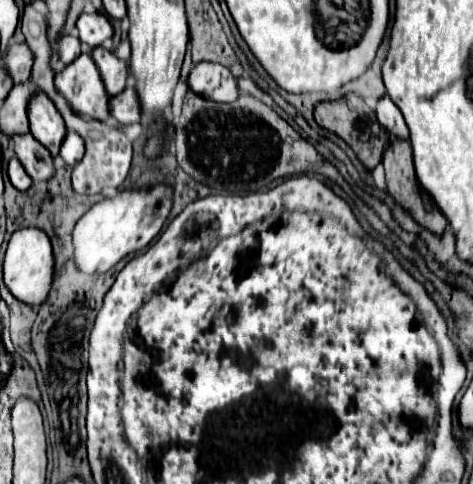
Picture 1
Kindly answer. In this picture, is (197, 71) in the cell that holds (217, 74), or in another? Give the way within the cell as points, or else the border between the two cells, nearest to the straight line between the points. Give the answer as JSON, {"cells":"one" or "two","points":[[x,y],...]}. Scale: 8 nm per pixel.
{"cells":"one","points":[[207,70]]}

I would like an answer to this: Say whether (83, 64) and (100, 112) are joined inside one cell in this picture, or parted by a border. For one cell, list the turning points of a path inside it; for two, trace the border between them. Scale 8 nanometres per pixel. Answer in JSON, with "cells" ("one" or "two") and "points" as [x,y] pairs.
{"cells":"one","points":[[91,87]]}

